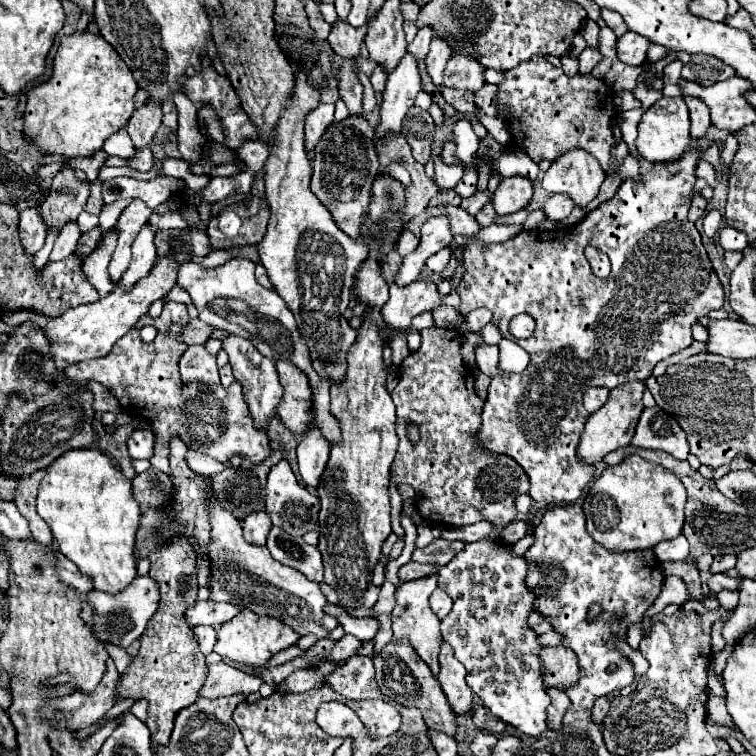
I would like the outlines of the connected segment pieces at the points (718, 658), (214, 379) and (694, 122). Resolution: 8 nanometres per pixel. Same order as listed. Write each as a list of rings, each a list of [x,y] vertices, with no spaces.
[[[725,646],[725,648],[718,654],[715,654],[712,659],[712,666],[714,669],[714,672],[717,675],[721,675],[725,666],[726,666],[726,660],[728,656],[732,653],[733,646]]]
[[[188,346],[180,360],[180,380],[182,384],[220,384],[216,356],[210,356],[204,346]]]
[[[686,98],[688,110],[690,110],[690,132],[694,140],[700,140],[706,136],[710,128],[710,112],[708,106],[702,100],[696,98]]]

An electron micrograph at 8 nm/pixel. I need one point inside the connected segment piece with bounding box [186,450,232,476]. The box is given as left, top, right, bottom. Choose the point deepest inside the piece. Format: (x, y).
(198, 462)

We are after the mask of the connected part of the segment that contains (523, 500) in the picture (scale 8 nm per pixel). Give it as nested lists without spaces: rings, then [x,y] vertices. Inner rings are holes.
[[[524,494],[524,496],[518,496],[516,498],[516,516],[518,518],[526,518],[528,514],[530,514],[530,506],[532,506],[532,498],[528,496],[528,494]]]

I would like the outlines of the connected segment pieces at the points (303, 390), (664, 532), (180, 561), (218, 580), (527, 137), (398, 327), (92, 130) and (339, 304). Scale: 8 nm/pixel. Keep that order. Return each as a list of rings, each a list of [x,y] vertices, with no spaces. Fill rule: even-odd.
[[[276,362],[278,378],[284,388],[282,404],[278,408],[278,416],[282,418],[284,426],[292,430],[296,436],[302,436],[304,430],[310,424],[310,400],[312,400],[312,390],[308,378],[292,364],[288,362]]]
[[[628,456],[620,464],[608,466],[588,486],[582,508],[586,516],[586,530],[598,544],[608,548],[610,552],[632,552],[632,550],[654,548],[662,540],[672,540],[680,536],[682,526],[684,526],[684,504],[686,504],[686,490],[672,472],[640,456]]]
[[[188,542],[168,544],[150,556],[150,576],[158,582],[160,602],[158,612],[150,618],[144,634],[140,636],[140,652],[128,666],[116,684],[116,702],[124,698],[146,700],[148,718],[146,726],[152,738],[152,750],[156,754],[158,746],[168,744],[168,738],[174,728],[174,716],[182,708],[188,708],[200,692],[200,686],[206,680],[206,658],[198,650],[198,642],[192,636],[192,628],[184,622],[184,612],[190,604],[196,602],[198,584],[194,580],[196,570],[196,552]]]
[[[214,494],[208,496],[208,516],[210,516],[210,542],[208,542],[208,558],[210,558],[210,582],[208,600],[212,602],[230,602],[240,610],[248,608],[256,614],[266,614],[280,618],[300,636],[316,634],[318,638],[326,638],[328,632],[320,626],[324,618],[326,596],[322,594],[316,582],[310,582],[302,572],[284,566],[274,560],[266,546],[248,544],[242,536],[240,520],[236,520],[230,512],[226,512]]]
[[[534,56],[530,62],[504,70],[504,80],[498,84],[496,94],[498,116],[500,108],[506,108],[504,122],[510,134],[510,144],[498,144],[490,134],[486,134],[486,138],[480,138],[480,146],[472,156],[474,170],[486,162],[490,166],[490,172],[496,172],[496,160],[500,152],[508,148],[524,150],[534,162],[554,162],[564,152],[582,148],[600,162],[604,174],[610,174],[610,168],[614,166],[610,152],[614,148],[612,124],[616,108],[612,106],[612,94],[606,92],[606,84],[602,80],[580,74],[568,78],[562,68],[552,66],[544,56]]]
[[[418,278],[408,286],[390,284],[390,298],[382,306],[384,326],[380,326],[380,330],[386,330],[384,336],[386,346],[398,332],[410,328],[414,316],[422,312],[430,312],[440,304],[442,302],[440,302],[438,288],[430,278]]]
[[[72,34],[62,38],[60,48],[54,56],[52,64],[52,76],[28,90],[28,104],[24,110],[24,128],[22,134],[28,144],[34,144],[42,148],[46,154],[62,154],[66,158],[76,156],[94,156],[98,150],[102,150],[104,140],[118,132],[120,128],[126,128],[132,112],[134,112],[134,94],[138,86],[132,78],[130,68],[120,60],[116,50],[104,42],[98,34]]]
[[[304,68],[294,72],[294,88],[274,126],[270,140],[272,150],[264,164],[270,220],[264,240],[258,244],[258,252],[274,290],[292,310],[298,328],[308,342],[312,368],[316,368],[320,376],[328,376],[332,380],[330,384],[338,384],[344,380],[344,370],[348,368],[348,348],[358,336],[342,314],[348,306],[354,272],[360,262],[364,262],[364,256],[368,256],[369,248],[363,242],[348,238],[310,190],[312,162],[304,150],[304,120],[308,112],[320,104],[320,92],[306,80],[306,76],[300,76],[302,72]]]

